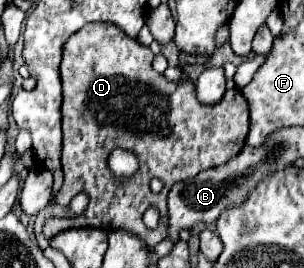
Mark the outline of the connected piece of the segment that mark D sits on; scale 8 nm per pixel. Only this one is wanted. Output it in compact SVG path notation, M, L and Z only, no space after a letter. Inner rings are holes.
M88 22L82 26L76 34L72 34L64 48L62 48L62 62L60 62L60 80L62 80L62 170L64 170L64 184L58 190L54 202L58 206L66 206L70 198L78 192L86 192L90 196L90 204L84 214L62 220L62 218L48 218L42 226L44 238L54 238L54 234L70 228L100 228L100 230L126 230L132 236L140 238L148 244L148 248L154 248L158 242L164 240L164 222L166 222L166 196L172 184L180 180L188 180L196 176L200 170L220 166L234 158L248 136L248 104L242 98L242 92L238 88L228 88L222 102L206 108L200 106L196 100L194 84L186 78L180 78L178 82L166 80L162 74L158 74L152 68L154 54L148 46L142 46L136 38L130 38L122 28L108 24L108 22ZM172 102L172 118L164 118L164 106L170 106ZM112 148L124 148L132 150L138 156L140 168L136 172L136 178L128 178L122 184L112 184L110 176L106 176L106 154ZM160 178L164 188L158 194L152 194L150 180ZM148 208L160 210L160 222L158 228L150 230L142 222L142 214Z

